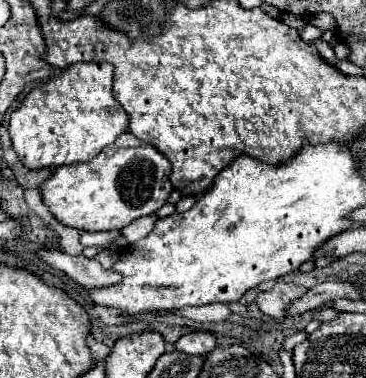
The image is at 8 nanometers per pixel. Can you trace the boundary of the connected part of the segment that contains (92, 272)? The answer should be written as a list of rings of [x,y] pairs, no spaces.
[[[40,247],[36,251],[36,255],[50,265],[56,271],[66,273],[74,283],[92,289],[92,287],[108,287],[112,283],[120,281],[120,275],[116,275],[116,271],[104,269],[98,261],[94,259],[86,259],[84,255],[68,255],[64,251],[58,249],[48,249],[48,247]]]

